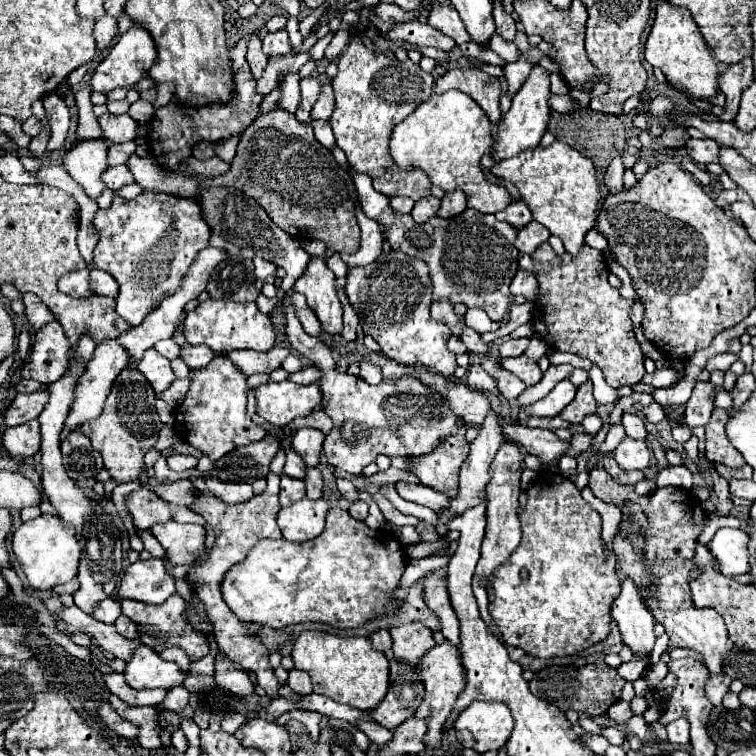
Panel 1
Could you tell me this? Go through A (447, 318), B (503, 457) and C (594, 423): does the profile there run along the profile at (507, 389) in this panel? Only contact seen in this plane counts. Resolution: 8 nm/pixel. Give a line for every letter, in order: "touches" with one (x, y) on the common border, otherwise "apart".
A: apart
B: apart
C: apart

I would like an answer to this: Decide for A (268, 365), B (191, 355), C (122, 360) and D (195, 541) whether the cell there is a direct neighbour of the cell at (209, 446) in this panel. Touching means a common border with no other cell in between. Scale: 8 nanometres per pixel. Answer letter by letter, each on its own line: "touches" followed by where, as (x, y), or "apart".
A: touches (234, 363)
B: touches (205, 366)
C: apart
D: apart

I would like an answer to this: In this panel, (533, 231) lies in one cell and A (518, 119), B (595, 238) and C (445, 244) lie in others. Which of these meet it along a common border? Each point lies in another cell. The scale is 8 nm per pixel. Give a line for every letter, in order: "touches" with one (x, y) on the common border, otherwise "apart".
A: apart
B: apart
C: touches (514, 242)

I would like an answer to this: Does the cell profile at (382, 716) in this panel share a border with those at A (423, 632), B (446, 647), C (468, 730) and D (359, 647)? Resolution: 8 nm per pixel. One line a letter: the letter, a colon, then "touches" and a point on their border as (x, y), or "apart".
A: touches (403, 661)
B: touches (424, 689)
C: apart
D: touches (388, 683)

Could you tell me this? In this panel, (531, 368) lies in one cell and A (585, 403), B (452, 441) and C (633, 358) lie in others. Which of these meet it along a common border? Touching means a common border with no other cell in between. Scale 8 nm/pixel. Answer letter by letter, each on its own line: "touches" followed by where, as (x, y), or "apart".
A: apart
B: apart
C: apart

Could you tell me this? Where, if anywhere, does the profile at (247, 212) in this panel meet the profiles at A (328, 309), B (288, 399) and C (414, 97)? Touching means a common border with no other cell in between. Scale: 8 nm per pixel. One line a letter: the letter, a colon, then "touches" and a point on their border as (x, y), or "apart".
A: touches (302, 274)
B: apart
C: apart

